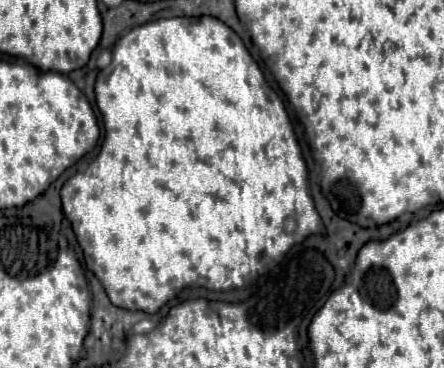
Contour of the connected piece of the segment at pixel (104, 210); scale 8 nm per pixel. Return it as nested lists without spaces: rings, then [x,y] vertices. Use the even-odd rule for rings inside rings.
[[[172,17],[172,19],[156,19],[156,21],[148,21],[144,25],[138,25],[138,27],[132,27],[124,37],[120,37],[116,41],[116,45],[112,47],[112,63],[102,69],[96,77],[96,85],[94,85],[94,93],[96,93],[96,105],[102,113],[102,121],[104,121],[104,143],[102,143],[102,149],[100,153],[92,159],[92,163],[86,167],[84,173],[76,173],[74,177],[70,177],[62,189],[60,189],[60,199],[62,199],[62,209],[64,209],[64,215],[68,217],[68,221],[72,223],[72,229],[76,233],[76,239],[84,251],[84,261],[86,261],[86,267],[98,277],[98,281],[102,283],[102,287],[106,289],[110,301],[116,305],[116,307],[122,307],[122,309],[138,309],[138,311],[146,311],[146,313],[156,313],[160,309],[160,305],[168,303],[178,291],[182,291],[184,287],[188,285],[198,285],[198,287],[206,287],[206,289],[214,289],[214,291],[228,291],[228,289],[234,289],[234,287],[244,287],[248,285],[250,281],[254,281],[258,275],[264,275],[270,271],[270,263],[272,259],[282,259],[282,255],[288,251],[288,247],[292,247],[294,243],[300,243],[302,239],[306,239],[306,235],[310,233],[322,233],[324,227],[322,227],[322,221],[320,221],[320,215],[314,207],[314,201],[312,197],[308,195],[308,173],[306,173],[306,165],[304,165],[304,159],[302,159],[302,153],[300,153],[300,145],[296,141],[296,135],[294,135],[294,129],[290,125],[290,119],[286,115],[286,109],[284,109],[284,103],[282,99],[276,95],[276,91],[272,91],[270,87],[264,85],[264,75],[258,67],[258,63],[250,57],[248,49],[244,47],[242,39],[226,25],[222,23],[220,19],[216,17]],[[294,221],[296,227],[290,231],[288,223]]]

